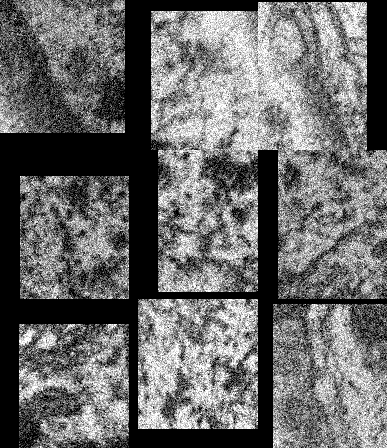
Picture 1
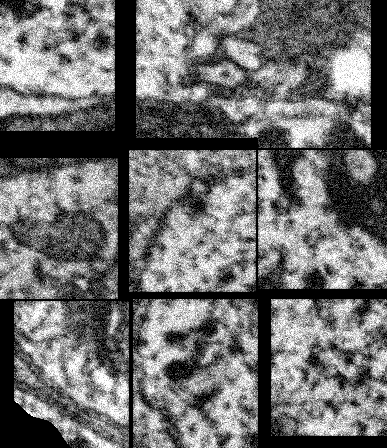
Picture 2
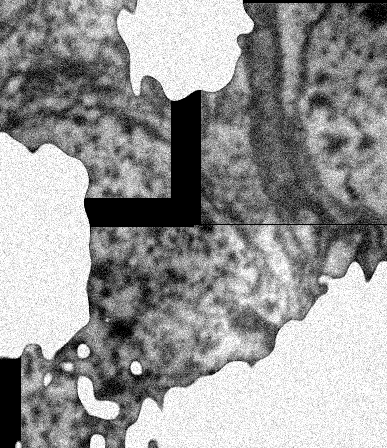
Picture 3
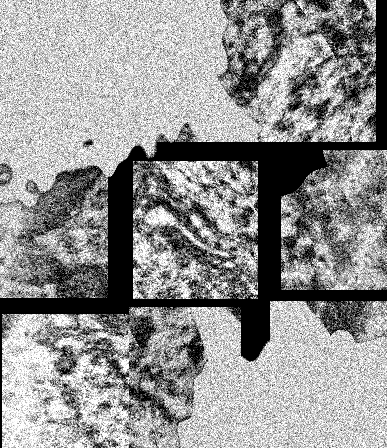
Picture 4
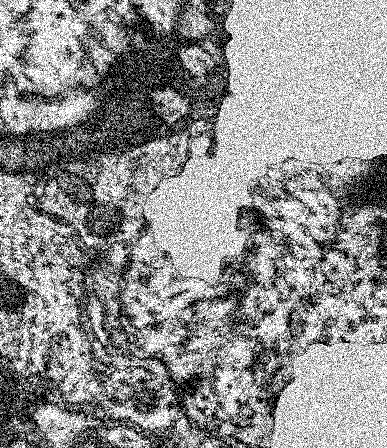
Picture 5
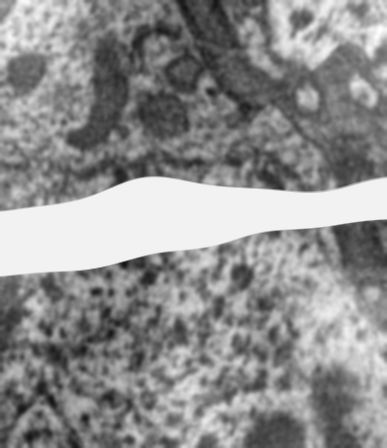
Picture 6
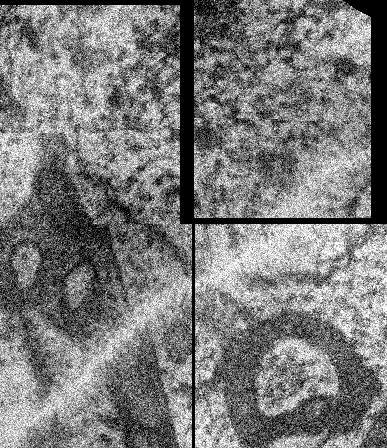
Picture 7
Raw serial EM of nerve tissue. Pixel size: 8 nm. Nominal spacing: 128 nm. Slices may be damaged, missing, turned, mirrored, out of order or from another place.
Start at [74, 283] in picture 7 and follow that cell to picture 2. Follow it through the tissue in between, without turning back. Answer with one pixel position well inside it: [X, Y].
[226, 75]

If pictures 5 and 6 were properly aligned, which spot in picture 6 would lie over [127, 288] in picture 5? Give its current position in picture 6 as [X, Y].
[104, 168]

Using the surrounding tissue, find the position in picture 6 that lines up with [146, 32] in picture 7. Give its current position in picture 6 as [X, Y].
[274, 438]

